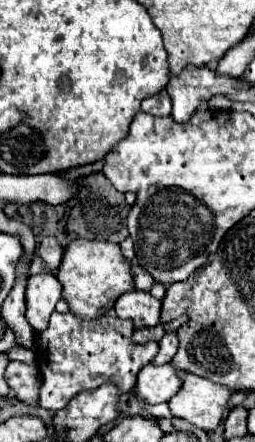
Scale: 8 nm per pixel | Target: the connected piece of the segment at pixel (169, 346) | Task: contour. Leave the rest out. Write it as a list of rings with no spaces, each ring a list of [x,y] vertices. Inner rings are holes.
[[[167,332],[167,334],[161,338],[161,342],[159,342],[159,354],[155,356],[153,362],[155,362],[155,364],[165,364],[165,362],[169,362],[169,360],[175,356],[177,346],[179,346],[177,334],[175,334],[175,332]]]

